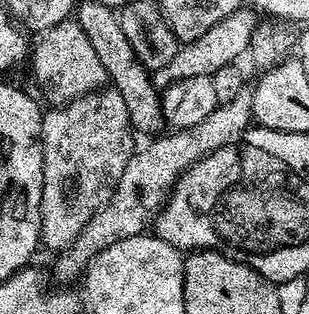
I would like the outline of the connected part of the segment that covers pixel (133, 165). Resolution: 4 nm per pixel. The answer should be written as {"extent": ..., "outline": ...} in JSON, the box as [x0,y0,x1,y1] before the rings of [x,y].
{"extent":[107,89,252,244],"outline":[[[245,89],[238,93],[238,97],[234,97],[234,101],[219,104],[200,124],[184,130],[173,130],[168,133],[170,135],[149,138],[145,142],[148,144],[141,151],[139,148],[133,152],[108,202],[107,244],[117,244],[128,237],[143,234],[147,230],[147,223],[149,226],[163,208],[170,194],[169,185],[175,184],[181,173],[190,169],[202,157],[214,153],[214,149],[235,144],[252,122],[252,92]]]}

